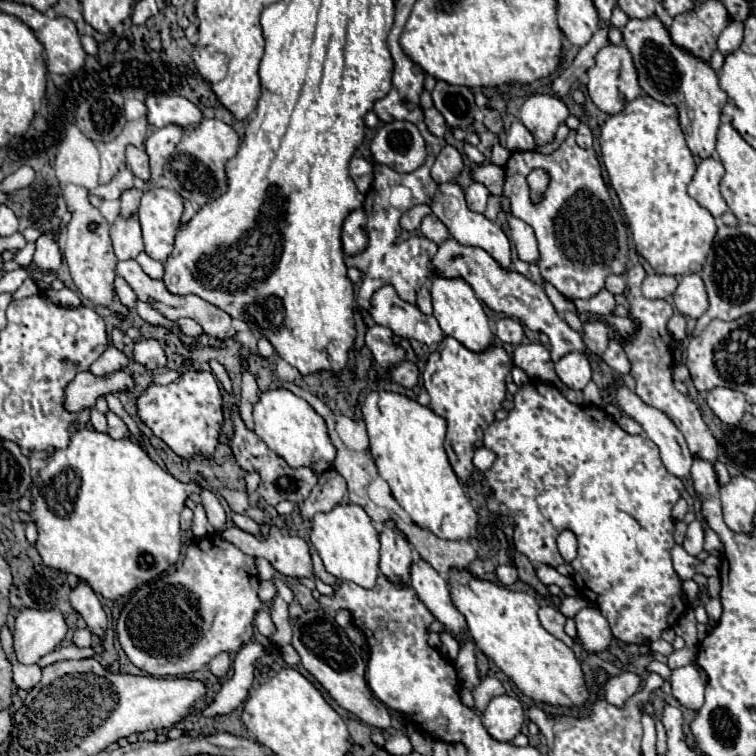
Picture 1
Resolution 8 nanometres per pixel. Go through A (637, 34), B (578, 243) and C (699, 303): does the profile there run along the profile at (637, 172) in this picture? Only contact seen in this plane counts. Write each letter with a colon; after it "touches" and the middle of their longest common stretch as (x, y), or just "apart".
A: touches (677, 122)
B: touches (626, 224)
C: touches (689, 273)

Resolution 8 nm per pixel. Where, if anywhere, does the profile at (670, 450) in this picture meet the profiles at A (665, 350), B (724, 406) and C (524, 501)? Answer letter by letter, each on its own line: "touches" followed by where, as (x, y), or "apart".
A: touches (668, 419)
B: apart
C: touches (661, 459)

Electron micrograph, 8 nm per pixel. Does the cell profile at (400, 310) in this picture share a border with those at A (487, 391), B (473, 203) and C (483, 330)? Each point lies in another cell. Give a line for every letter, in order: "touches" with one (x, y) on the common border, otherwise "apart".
A: touches (438, 344)
B: apart
C: touches (439, 325)

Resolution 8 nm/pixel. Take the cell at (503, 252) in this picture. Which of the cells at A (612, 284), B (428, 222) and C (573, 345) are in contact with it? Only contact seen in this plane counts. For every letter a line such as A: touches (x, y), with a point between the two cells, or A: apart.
A: apart
B: touches (442, 223)
C: touches (484, 251)

